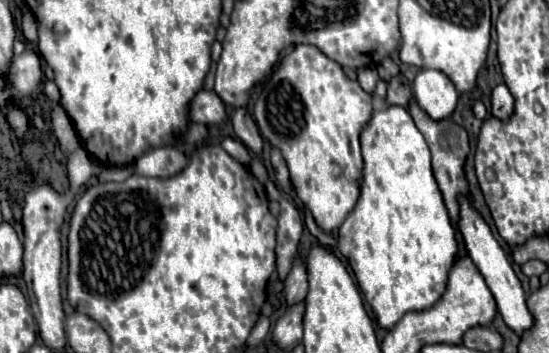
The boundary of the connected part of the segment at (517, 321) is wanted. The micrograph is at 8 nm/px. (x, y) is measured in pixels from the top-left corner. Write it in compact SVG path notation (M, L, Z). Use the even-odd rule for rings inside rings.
M466 194L458 196L458 204L460 204L460 214L458 214L458 230L464 238L464 244L466 244L466 250L470 254L470 258L474 260L476 268L480 270L480 274L484 276L492 296L496 298L496 304L498 304L498 312L502 314L504 322L508 324L508 328L512 328L518 336L522 336L524 332L528 332L532 328L532 314L526 306L526 296L524 296L524 290L522 290L522 284L506 256L506 252L502 250L502 246L494 240L488 224L484 222L484 218L480 216L480 212L474 208L474 204L470 202L470 198Z

